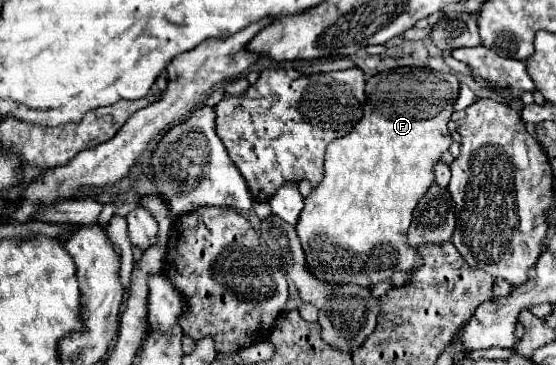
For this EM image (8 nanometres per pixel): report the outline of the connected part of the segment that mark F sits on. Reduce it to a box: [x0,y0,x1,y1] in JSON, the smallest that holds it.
[297,67,459,287]

